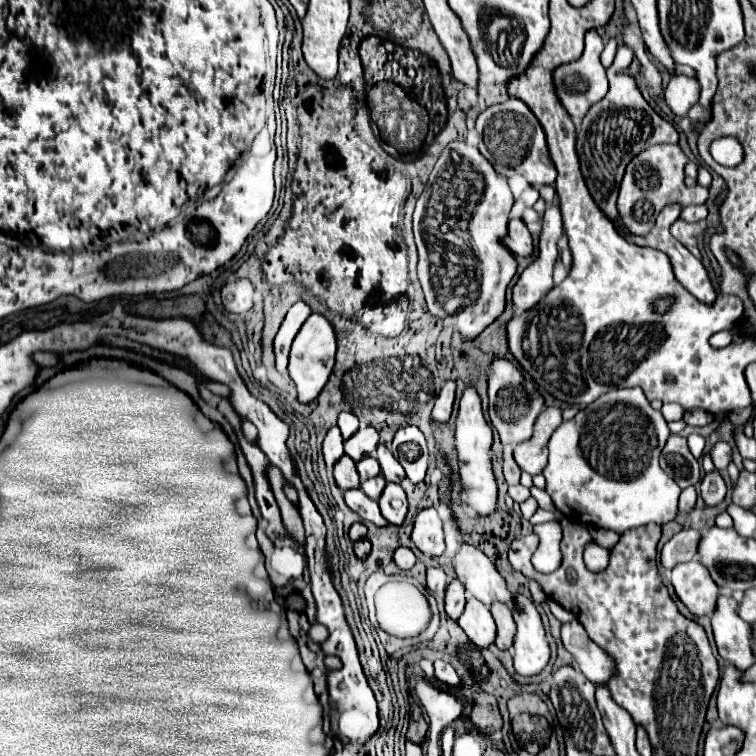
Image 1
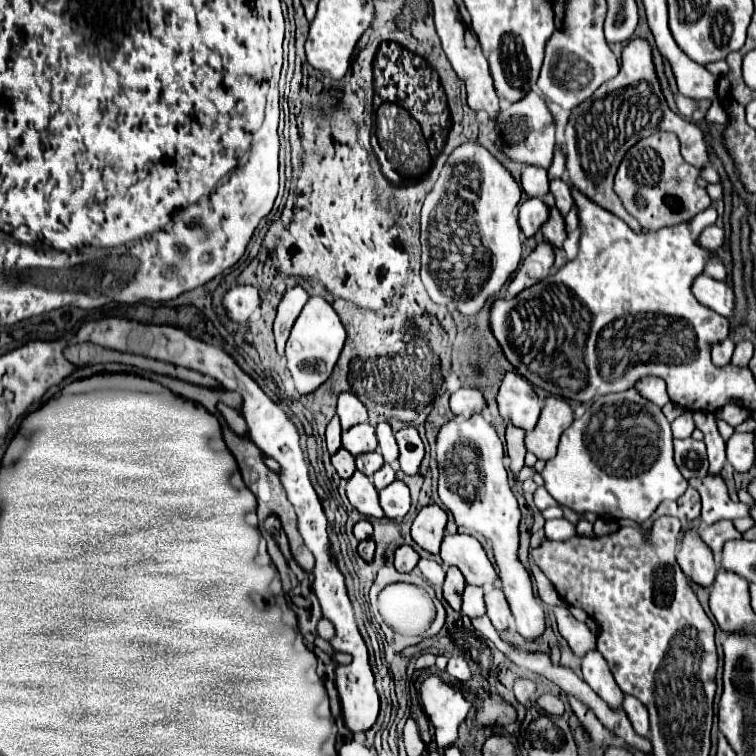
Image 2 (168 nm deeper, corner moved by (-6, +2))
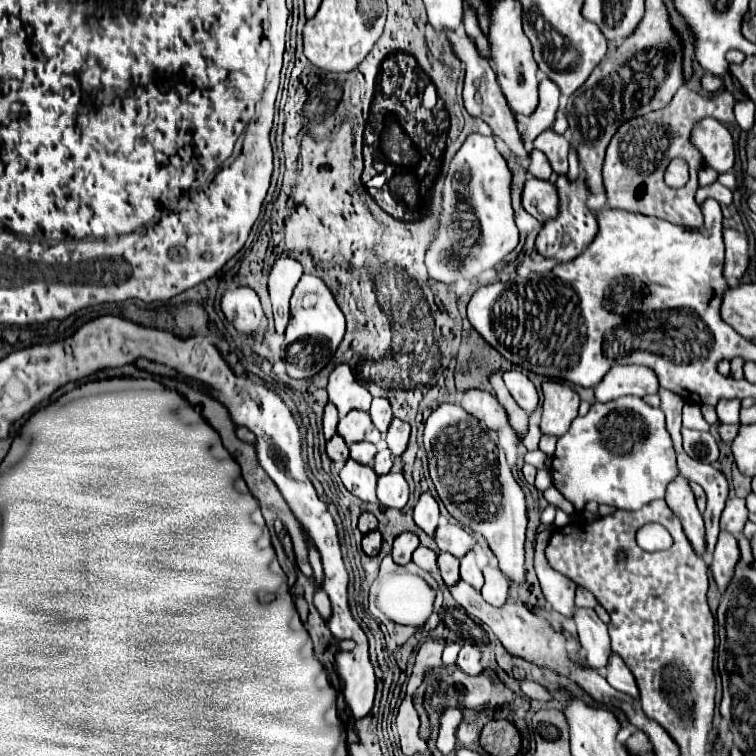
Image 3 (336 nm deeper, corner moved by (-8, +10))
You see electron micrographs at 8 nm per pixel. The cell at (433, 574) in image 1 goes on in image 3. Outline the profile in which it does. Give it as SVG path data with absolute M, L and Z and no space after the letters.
M418 546L412 554L412 560L426 572L436 572L438 566L436 566L436 552L432 552L430 548L424 548L424 546Z

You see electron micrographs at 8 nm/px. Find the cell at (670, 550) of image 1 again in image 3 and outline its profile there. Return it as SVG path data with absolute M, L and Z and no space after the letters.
M730 498L726 502L726 508L724 508L722 518L720 518L720 530L740 534L746 520L748 520L746 500L744 498Z

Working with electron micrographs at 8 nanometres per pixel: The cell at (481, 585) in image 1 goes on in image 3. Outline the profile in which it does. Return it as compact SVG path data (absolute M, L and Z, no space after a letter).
M440 524L434 532L434 540L442 552L450 552L456 558L462 558L474 542L474 538L458 524Z

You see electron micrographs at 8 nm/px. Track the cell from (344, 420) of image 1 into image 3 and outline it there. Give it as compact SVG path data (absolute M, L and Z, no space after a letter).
M338 364L328 378L328 398L338 408L338 414L346 416L350 410L366 412L372 396L348 364Z

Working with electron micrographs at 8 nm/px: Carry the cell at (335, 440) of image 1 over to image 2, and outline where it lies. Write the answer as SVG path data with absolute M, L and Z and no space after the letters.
M334 416L326 428L326 444L328 444L328 452L330 454L336 454L340 448L342 448L342 442L340 442L340 434L342 434L342 428L340 428L340 420L338 416Z

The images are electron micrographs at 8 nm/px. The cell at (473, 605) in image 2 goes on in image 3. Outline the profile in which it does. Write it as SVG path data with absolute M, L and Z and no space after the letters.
M468 552L468 554L460 560L460 578L466 580L466 582L470 582L476 590L480 590L482 584L484 584L482 572L480 572L480 568L476 566L476 560L474 560L474 554L472 554L472 552Z

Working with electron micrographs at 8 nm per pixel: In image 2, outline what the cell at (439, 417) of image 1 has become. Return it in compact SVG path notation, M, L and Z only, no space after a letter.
M460 388L450 396L450 410L456 416L464 416L470 418L472 414L478 414L484 410L484 398L478 390L468 390L468 388Z

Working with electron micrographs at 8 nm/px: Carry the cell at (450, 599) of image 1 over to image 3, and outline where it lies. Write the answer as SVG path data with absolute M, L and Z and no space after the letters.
M446 552L438 554L438 568L442 572L446 586L452 586L452 582L458 582L458 578L460 578L458 566L460 566L460 560L454 558L452 554L446 554Z

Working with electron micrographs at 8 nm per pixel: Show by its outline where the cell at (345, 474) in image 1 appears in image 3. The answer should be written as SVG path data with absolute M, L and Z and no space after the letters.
M334 434L334 436L326 442L326 454L328 454L328 458L330 458L332 462L342 464L342 462L346 462L346 458L348 458L348 444L346 444L338 434Z

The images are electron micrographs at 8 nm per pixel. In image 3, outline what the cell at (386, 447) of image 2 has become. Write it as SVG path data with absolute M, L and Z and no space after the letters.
M372 398L372 406L370 406L370 416L374 426L386 434L388 426L390 426L390 418L392 418L392 410L390 410L390 402L386 398Z

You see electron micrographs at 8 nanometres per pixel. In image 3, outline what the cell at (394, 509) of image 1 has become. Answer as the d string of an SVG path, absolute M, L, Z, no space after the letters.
M390 470L378 478L378 500L388 508L404 508L408 502L408 484L400 470Z

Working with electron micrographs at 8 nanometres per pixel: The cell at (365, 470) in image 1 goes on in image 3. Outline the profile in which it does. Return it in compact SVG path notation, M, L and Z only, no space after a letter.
M356 442L350 444L350 458L360 462L360 464L368 464L376 454L376 446L370 442Z

